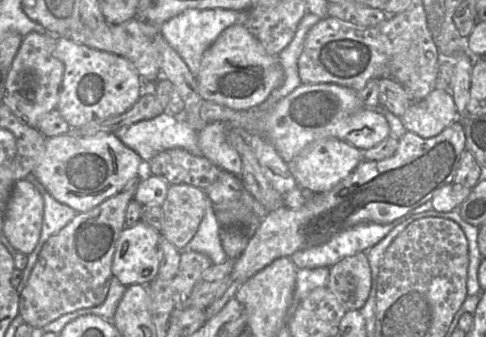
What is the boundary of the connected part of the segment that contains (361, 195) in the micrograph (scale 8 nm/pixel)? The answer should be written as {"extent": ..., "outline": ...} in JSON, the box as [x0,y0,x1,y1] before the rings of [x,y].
{"extent":[205,121,465,320],"outline":[[[459,121],[448,125],[437,136],[424,139],[412,132],[406,132],[398,139],[396,151],[380,161],[362,160],[355,169],[332,189],[313,193],[299,209],[291,209],[283,205],[268,212],[249,237],[247,246],[235,260],[228,288],[218,299],[205,308],[207,320],[217,314],[228,300],[233,298],[239,287],[250,277],[281,257],[290,257],[296,251],[319,246],[329,241],[337,233],[361,223],[389,224],[404,216],[420,205],[431,201],[433,196],[444,186],[454,181],[461,156],[465,150],[465,132]]]}

